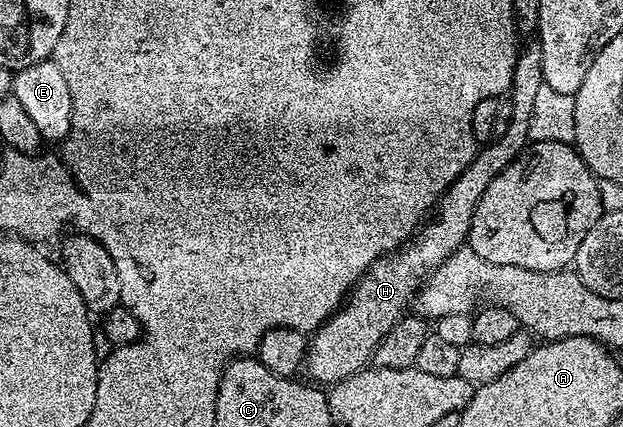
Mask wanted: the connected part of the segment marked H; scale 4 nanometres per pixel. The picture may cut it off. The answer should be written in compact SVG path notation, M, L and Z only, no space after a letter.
M539 42L529 43L532 44L525 49L523 46L516 57L510 91L513 103L504 136L500 135L495 141L488 143L472 160L472 164L461 173L460 178L455 179L444 190L438 200L438 209L433 210L427 222L415 232L414 241L405 241L395 251L383 255L381 259L375 259L345 298L340 310L334 312L323 325L311 332L302 363L308 366L307 378L313 384L335 385L365 370L373 353L376 352L380 339L386 337L390 329L394 329L399 319L404 318L411 308L408 306L411 303L413 306L428 276L433 275L455 251L467 244L468 234L472 228L472 215L476 212L476 206L486 185L490 185L492 178L510 160L516 158L529 142L534 96L544 81L541 47Z

